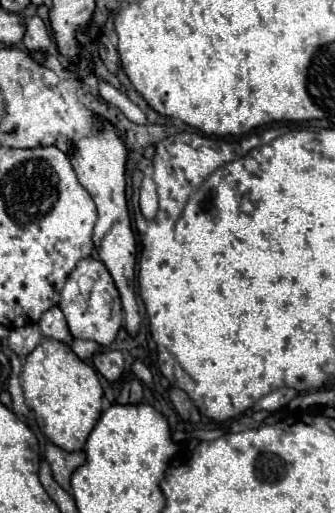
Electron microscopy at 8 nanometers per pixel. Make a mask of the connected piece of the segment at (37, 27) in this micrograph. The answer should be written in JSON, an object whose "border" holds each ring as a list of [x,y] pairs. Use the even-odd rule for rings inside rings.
{"border":[[[31,16],[27,20],[27,30],[25,30],[25,38],[23,44],[27,50],[47,50],[51,40],[45,28],[45,22],[39,16]]]}

